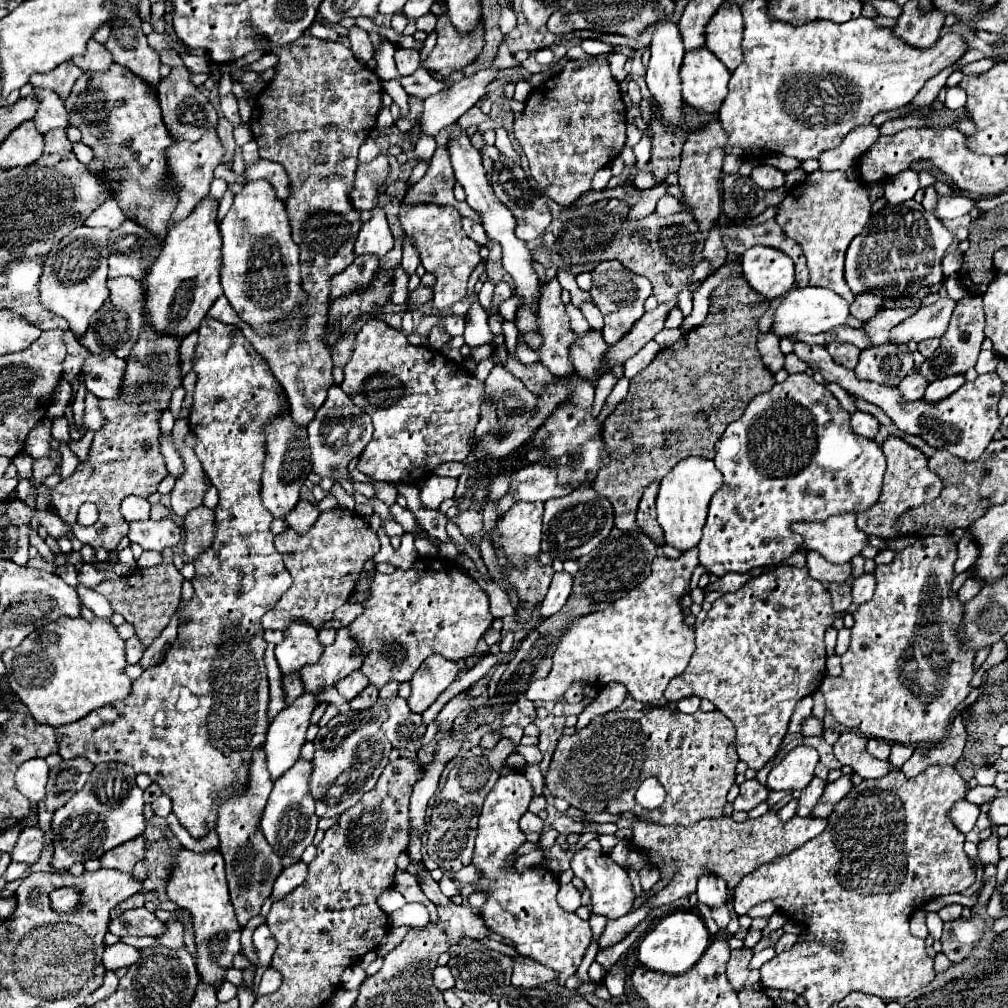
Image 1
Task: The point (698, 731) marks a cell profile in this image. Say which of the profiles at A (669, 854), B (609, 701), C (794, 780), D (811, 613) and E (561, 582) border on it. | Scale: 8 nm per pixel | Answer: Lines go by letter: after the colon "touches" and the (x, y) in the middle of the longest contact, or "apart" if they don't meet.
A: touches (678, 824)
B: touches (596, 717)
C: apart
D: touches (734, 730)
E: apart

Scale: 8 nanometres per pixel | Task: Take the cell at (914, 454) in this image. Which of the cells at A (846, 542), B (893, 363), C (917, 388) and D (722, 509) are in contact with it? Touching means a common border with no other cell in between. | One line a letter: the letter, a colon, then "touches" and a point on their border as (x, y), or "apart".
A: touches (857, 526)
B: apart
C: apart
D: touches (882, 481)

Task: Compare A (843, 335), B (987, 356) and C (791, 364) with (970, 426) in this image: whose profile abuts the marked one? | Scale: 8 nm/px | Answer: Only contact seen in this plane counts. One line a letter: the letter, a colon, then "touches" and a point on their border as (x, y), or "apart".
A: touches (809, 343)
B: touches (987, 372)
C: touches (801, 359)

